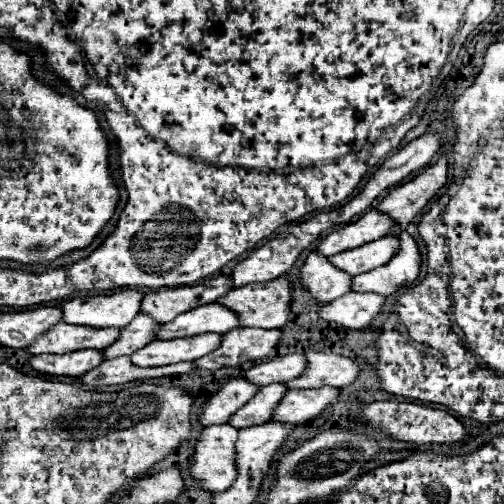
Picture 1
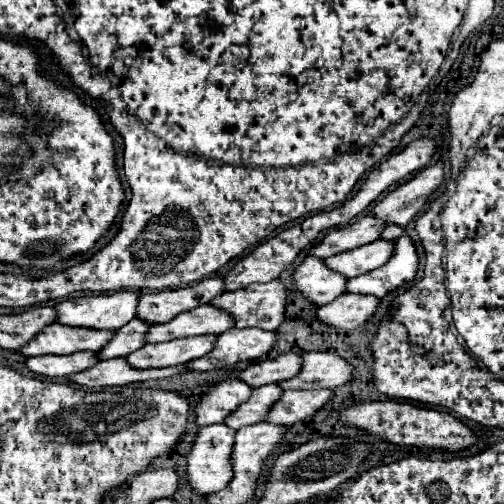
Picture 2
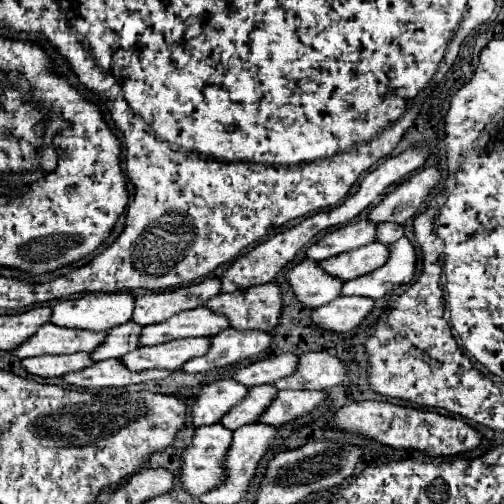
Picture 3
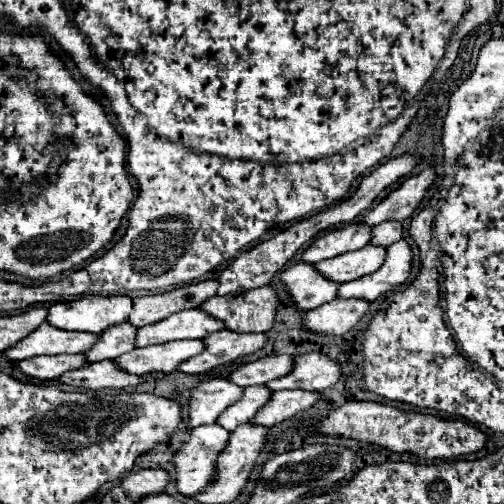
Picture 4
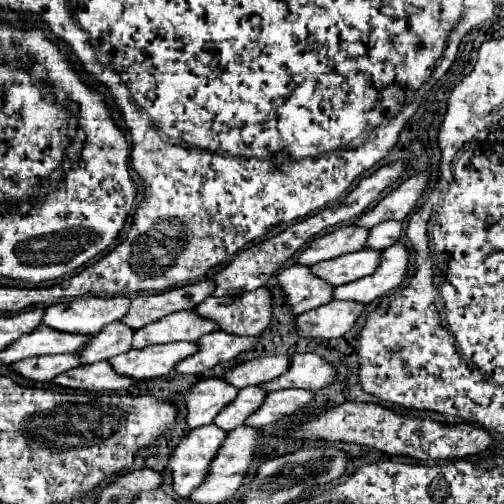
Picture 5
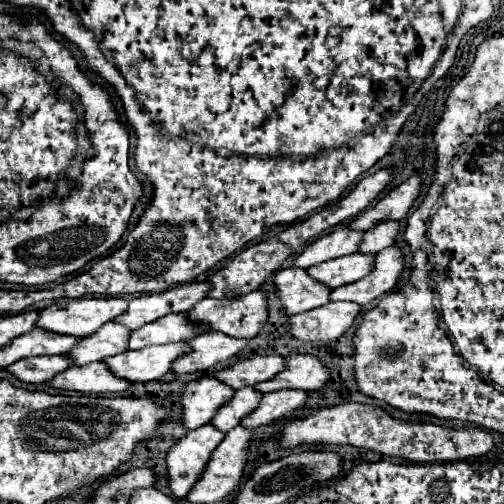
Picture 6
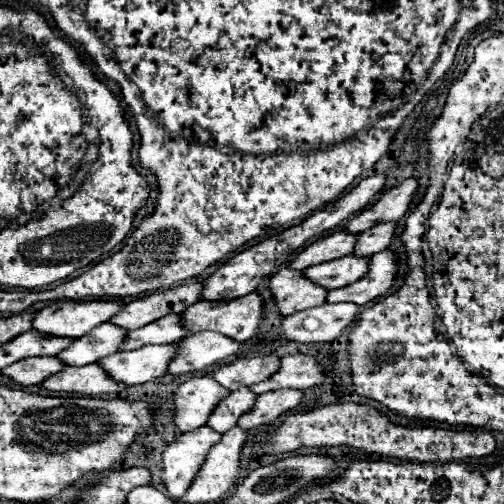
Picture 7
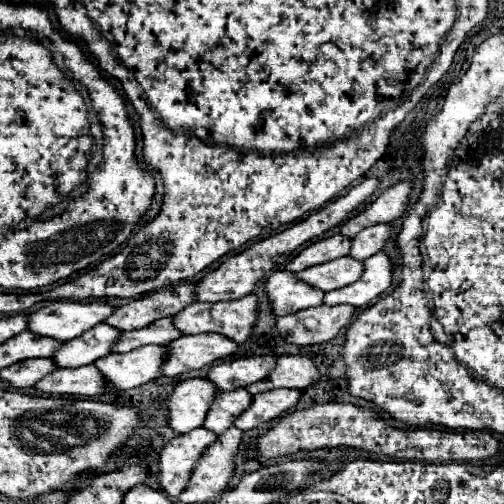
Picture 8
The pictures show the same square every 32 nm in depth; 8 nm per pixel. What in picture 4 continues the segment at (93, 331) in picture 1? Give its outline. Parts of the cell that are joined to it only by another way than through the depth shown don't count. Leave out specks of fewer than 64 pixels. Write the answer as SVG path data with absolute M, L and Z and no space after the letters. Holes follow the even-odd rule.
M42 324L36 332L20 340L20 344L6 350L4 356L8 360L24 360L42 354L76 354L88 352L94 342L96 336L92 336L92 332L64 332L50 324Z

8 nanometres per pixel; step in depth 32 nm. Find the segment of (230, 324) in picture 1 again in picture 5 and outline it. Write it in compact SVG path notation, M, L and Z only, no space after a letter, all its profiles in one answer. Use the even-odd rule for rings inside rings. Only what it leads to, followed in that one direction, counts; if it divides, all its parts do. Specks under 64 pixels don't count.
M176 312L164 320L152 322L134 332L132 348L146 348L152 344L168 344L178 340L198 340L200 336L218 330L212 320L196 316L196 312Z

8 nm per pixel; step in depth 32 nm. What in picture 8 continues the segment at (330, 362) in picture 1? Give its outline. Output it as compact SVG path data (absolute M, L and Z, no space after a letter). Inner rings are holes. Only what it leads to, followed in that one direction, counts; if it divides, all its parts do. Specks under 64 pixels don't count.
M306 354L280 356L274 372L270 372L268 378L264 378L256 384L250 384L248 392L260 394L260 392L276 390L276 388L304 390L316 382L320 382L320 372L310 356L306 356Z

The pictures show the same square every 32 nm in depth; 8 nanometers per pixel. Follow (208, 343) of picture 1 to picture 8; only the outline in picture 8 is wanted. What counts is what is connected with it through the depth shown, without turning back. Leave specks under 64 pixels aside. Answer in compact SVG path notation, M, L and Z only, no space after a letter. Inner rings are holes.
M144 346L126 354L108 354L94 364L110 384L118 390L128 390L162 376L160 368L164 366L166 354L166 346Z

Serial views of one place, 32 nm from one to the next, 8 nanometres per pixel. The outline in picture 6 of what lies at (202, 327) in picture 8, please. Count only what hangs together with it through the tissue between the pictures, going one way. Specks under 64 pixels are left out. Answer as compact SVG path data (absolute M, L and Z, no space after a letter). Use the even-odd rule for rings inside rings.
M262 290L238 298L204 298L190 316L236 338L254 338L268 322L268 298Z

